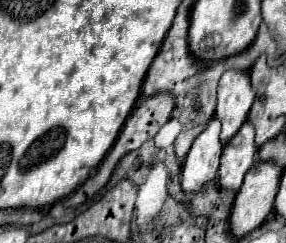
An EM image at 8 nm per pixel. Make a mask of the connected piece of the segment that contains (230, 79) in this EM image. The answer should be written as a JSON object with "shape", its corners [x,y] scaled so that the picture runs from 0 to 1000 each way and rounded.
{"shape":[[[794,288],[780,296],[766,329],[766,379],[759,379],[759,453],[780,535],[773,576],[780,593],[843,527],[843,510],[864,494],[864,461],[885,428],[892,379],[878,362],[878,329],[864,296],[843,288]]]}

